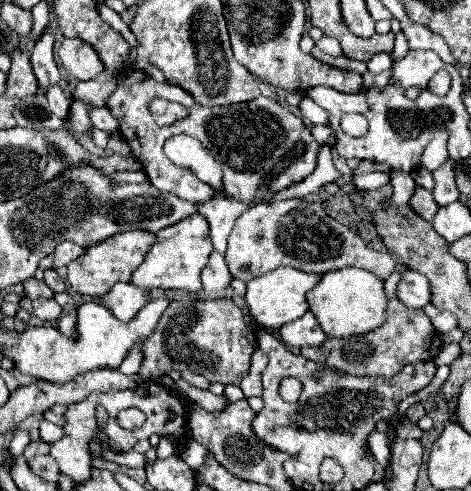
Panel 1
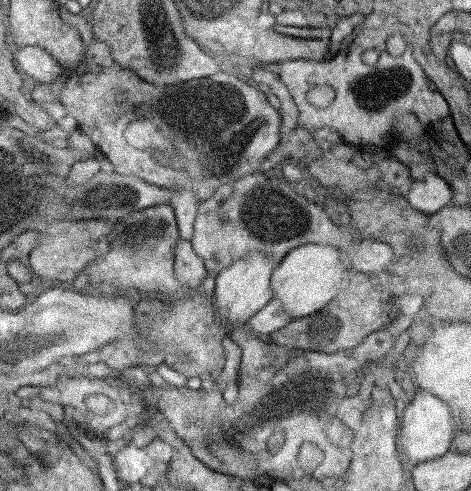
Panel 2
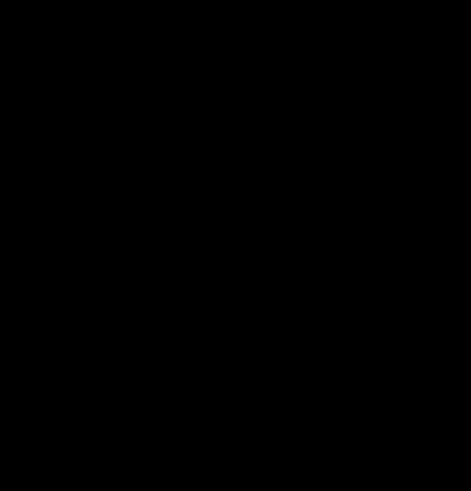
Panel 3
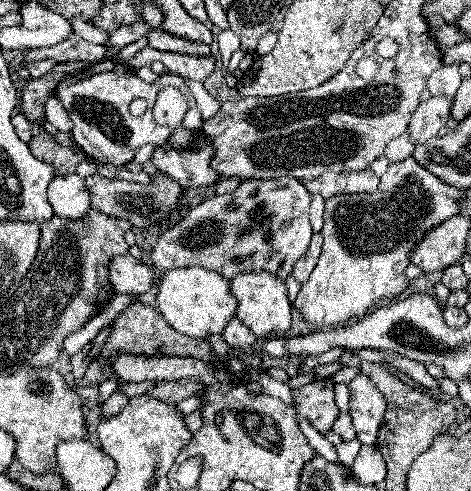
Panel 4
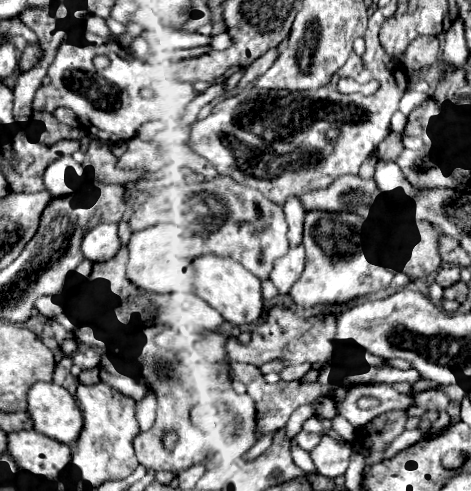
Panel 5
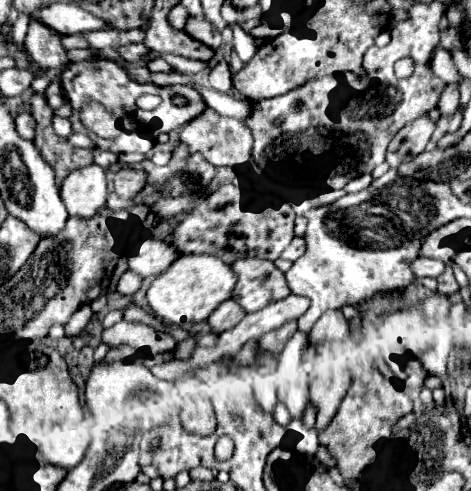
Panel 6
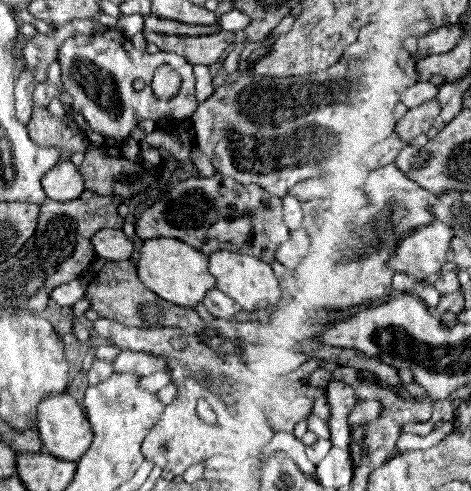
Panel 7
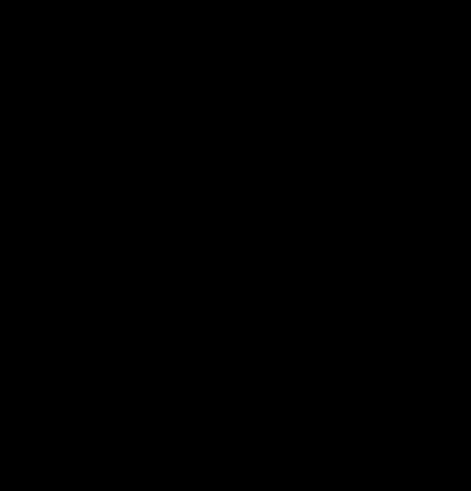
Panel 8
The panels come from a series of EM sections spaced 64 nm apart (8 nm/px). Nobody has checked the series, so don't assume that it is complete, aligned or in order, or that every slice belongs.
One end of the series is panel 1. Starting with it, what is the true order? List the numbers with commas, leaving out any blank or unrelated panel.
1, 2, 5, 7, 4, 6

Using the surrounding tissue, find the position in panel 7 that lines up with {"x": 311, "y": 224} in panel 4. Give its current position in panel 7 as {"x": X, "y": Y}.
{"x": 286, "y": 226}

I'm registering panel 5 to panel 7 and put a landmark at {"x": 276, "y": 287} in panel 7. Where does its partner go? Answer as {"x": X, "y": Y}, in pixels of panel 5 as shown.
{"x": 265, "y": 309}

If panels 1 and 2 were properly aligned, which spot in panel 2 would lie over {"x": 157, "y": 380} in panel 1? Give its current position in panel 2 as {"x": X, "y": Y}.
{"x": 129, "y": 373}

